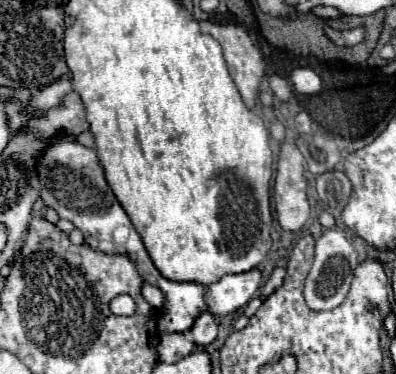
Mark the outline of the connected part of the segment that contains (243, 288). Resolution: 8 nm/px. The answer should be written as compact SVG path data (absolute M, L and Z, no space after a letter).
M258 268L220 278L218 282L208 286L206 294L208 312L212 312L214 316L226 316L230 312L236 312L254 298L254 292L258 292L262 284L264 274Z

